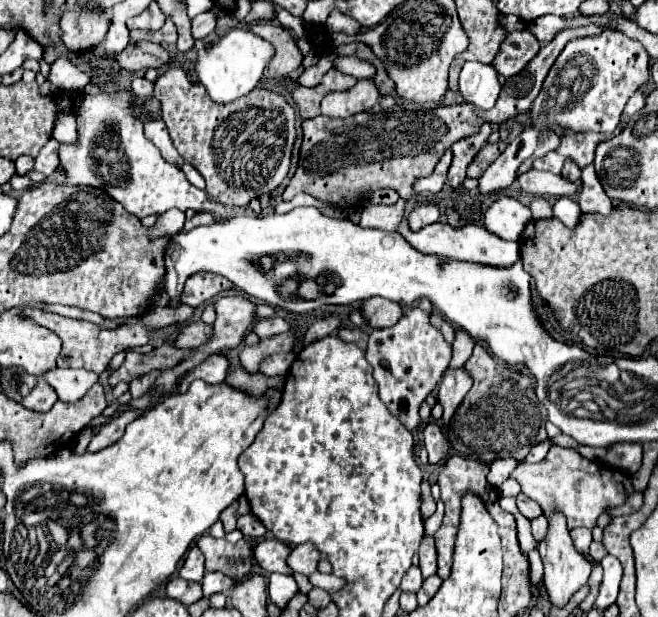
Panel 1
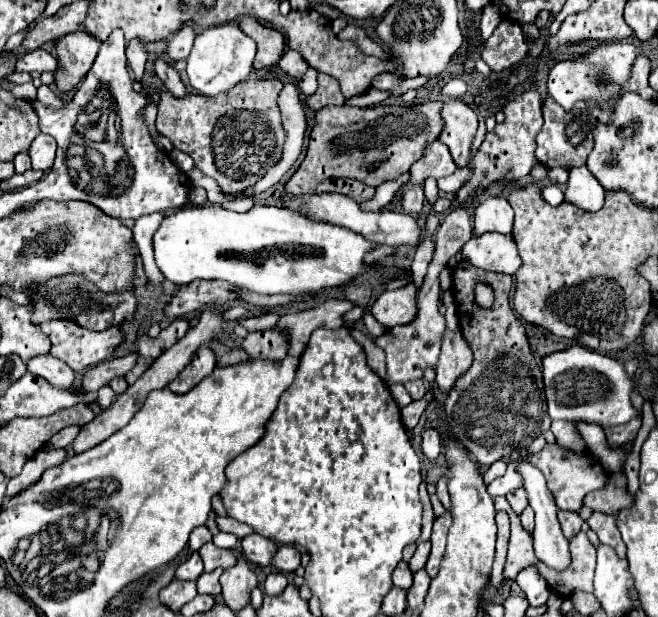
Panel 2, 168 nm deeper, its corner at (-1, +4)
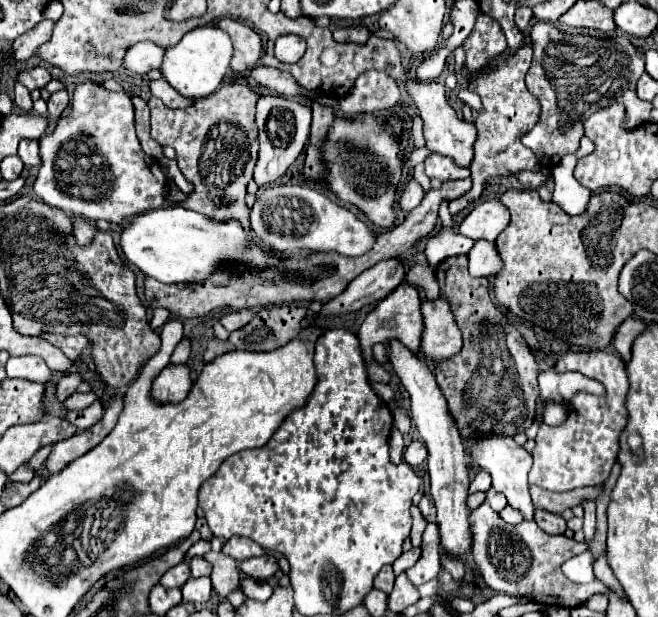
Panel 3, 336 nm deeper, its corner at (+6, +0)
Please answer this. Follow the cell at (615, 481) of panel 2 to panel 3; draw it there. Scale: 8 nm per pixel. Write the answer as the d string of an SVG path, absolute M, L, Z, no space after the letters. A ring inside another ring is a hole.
M530 486L530 496L534 500L536 508L544 508L556 514L562 514L564 510L572 510L574 506L580 506L584 500L596 500L598 492L602 490L602 486L588 486L588 488L578 488L572 492L546 492L544 488L536 488Z

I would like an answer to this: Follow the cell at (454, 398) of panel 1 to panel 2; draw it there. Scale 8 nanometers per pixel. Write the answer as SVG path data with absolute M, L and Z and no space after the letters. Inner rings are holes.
M443 332L443 342L441 342L441 354L435 364L435 374L437 374L437 384L441 392L449 392L451 384L471 366L473 354L463 338L461 332Z

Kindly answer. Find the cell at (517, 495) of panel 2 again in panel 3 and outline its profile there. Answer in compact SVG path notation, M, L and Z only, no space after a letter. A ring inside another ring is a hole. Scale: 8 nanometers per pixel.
M490 488L488 490L488 500L486 500L496 512L500 512L502 508L506 508L508 506L508 500L504 500L504 494L502 492L496 492L494 488Z

